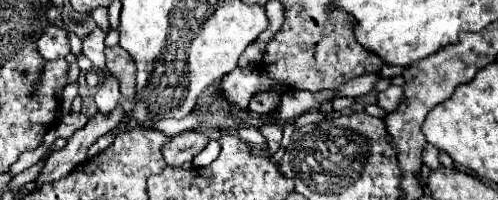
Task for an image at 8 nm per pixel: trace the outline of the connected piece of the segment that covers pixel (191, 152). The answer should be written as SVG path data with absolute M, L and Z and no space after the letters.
M182 132L170 138L168 146L164 146L162 154L170 166L182 166L186 162L192 162L192 158L206 146L208 136L202 132Z

